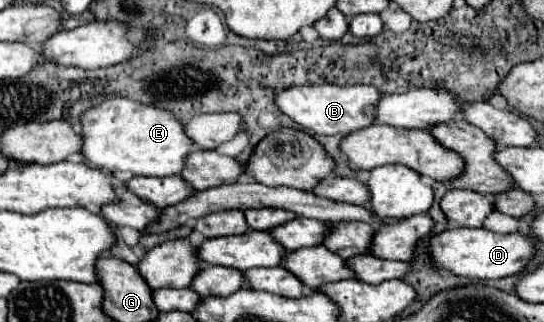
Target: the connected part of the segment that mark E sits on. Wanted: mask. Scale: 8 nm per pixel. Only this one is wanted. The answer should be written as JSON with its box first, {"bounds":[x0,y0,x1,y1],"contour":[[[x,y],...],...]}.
{"bounds":[81,98,195,176],"contour":[[[109,98],[87,110],[81,116],[81,134],[83,154],[91,166],[109,172],[133,172],[137,176],[181,174],[187,154],[195,148],[191,138],[185,134],[185,124],[175,118],[175,114],[131,98]]]}

